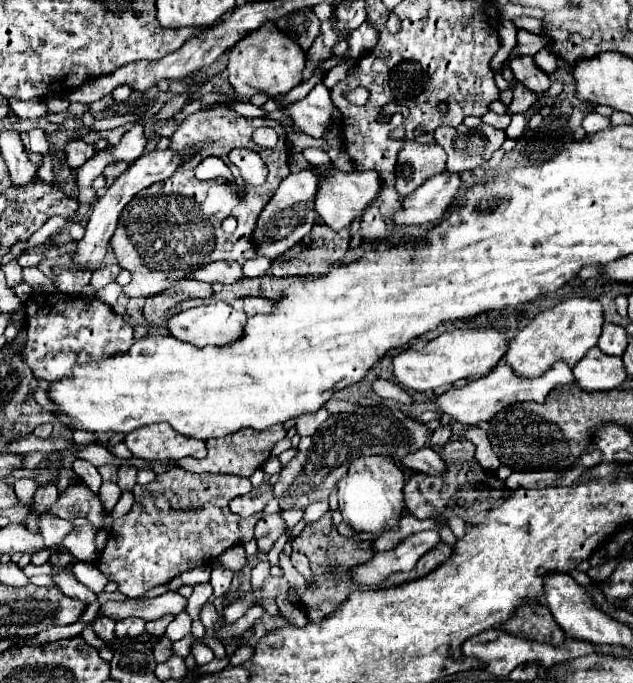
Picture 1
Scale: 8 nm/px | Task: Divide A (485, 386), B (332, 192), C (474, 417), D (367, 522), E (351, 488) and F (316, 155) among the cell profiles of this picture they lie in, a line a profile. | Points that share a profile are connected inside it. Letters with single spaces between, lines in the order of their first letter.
A C
B
D E
F

